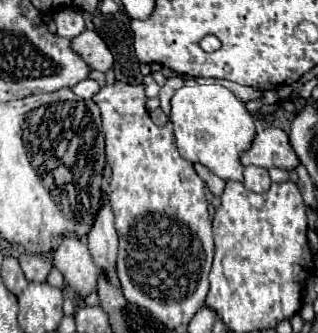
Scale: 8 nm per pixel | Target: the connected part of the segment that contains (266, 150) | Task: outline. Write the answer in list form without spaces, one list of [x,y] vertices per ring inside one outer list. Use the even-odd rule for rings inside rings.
[[[265,128],[255,138],[247,152],[241,154],[243,166],[263,166],[263,168],[285,168],[291,170],[299,164],[297,154],[289,144],[289,136],[279,128]]]

